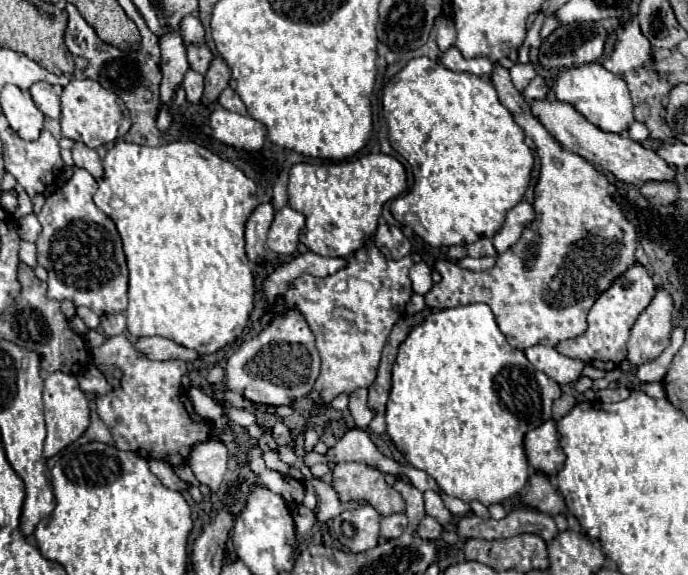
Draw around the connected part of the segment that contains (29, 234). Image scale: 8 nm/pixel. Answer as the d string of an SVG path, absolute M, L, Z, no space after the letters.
M27 214L27 216L23 216L19 220L19 236L23 240L35 242L37 236L39 236L39 232L41 232L41 224L39 224L39 220L37 220L35 214Z

